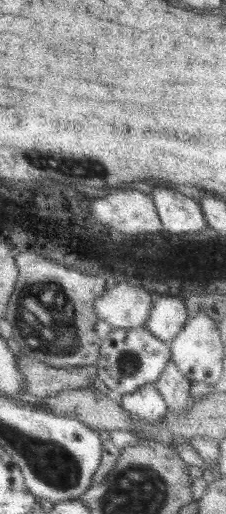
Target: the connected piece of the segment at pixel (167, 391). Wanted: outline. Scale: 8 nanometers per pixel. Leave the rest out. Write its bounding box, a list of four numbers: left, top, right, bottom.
[155,360,196,413]

